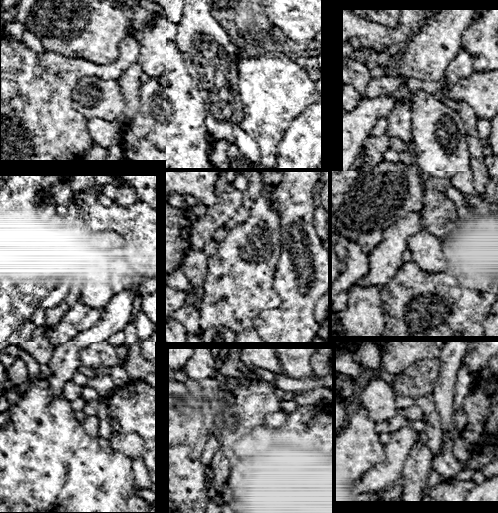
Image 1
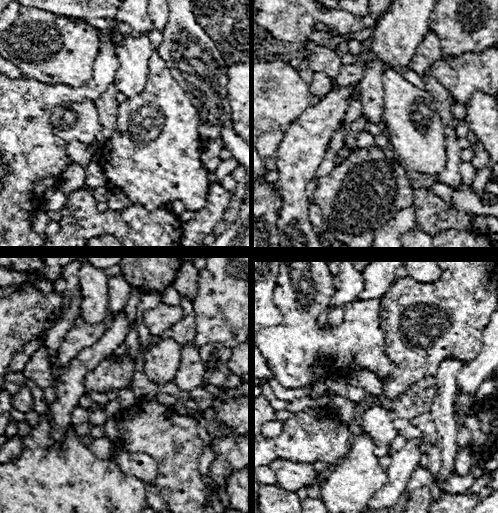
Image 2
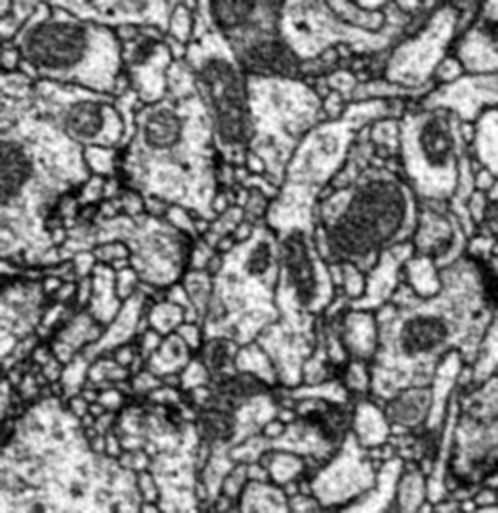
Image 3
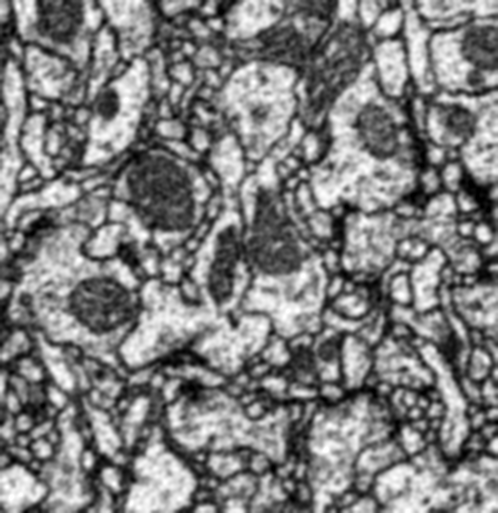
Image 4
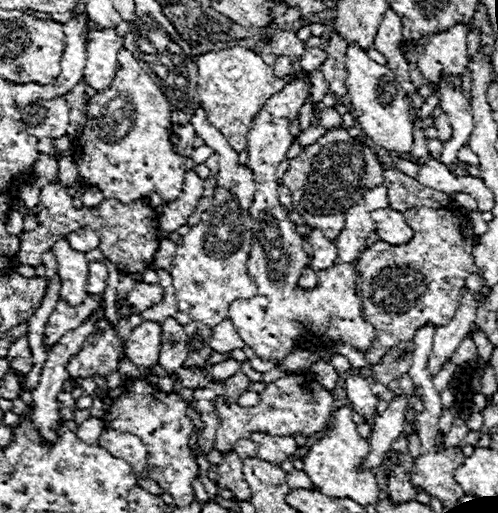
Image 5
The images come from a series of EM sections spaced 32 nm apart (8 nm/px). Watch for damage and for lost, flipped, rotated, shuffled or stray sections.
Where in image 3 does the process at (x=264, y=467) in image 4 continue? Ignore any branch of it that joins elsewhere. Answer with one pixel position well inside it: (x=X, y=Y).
(x=257, y=473)

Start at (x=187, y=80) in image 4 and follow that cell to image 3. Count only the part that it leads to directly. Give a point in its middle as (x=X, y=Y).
(x=374, y=89)

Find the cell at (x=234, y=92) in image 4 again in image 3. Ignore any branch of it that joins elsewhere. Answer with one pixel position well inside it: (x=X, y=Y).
(x=284, y=110)

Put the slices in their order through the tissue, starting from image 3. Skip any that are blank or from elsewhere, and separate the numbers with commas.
3, 1, 2, 5, 4

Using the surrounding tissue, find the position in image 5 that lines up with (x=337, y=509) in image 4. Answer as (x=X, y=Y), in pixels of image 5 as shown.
(x=166, y=498)

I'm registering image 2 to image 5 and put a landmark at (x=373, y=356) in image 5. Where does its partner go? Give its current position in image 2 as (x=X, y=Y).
(x=396, y=391)

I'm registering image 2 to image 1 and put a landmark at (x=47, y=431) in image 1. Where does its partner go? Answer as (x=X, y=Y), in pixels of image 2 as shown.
(x=56, y=456)

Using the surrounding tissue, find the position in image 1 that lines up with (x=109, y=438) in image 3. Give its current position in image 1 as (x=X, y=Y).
(x=100, y=421)

